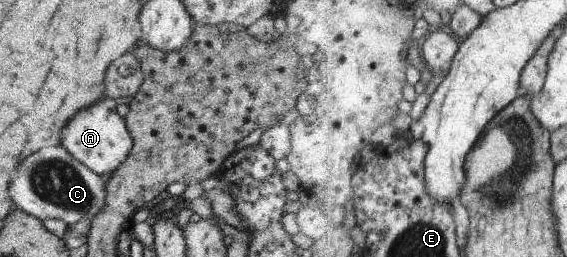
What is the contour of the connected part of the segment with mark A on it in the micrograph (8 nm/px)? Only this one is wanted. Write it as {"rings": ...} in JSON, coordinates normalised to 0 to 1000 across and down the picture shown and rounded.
{"rings":[[[198,381],[176,385],[152,424],[131,440],[127,471],[120,471],[106,510],[106,564],[152,654],[171,685],[192,677],[212,642],[226,603],[231,541],[220,498],[220,471],[201,428],[205,401]]]}

